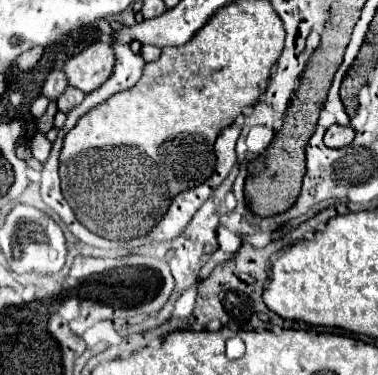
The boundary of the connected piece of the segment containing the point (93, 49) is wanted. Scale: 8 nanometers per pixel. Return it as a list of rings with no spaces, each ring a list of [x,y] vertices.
[[[95,42],[83,52],[71,56],[63,66],[71,86],[81,88],[85,94],[99,88],[111,74],[115,64],[113,50],[107,42]]]

